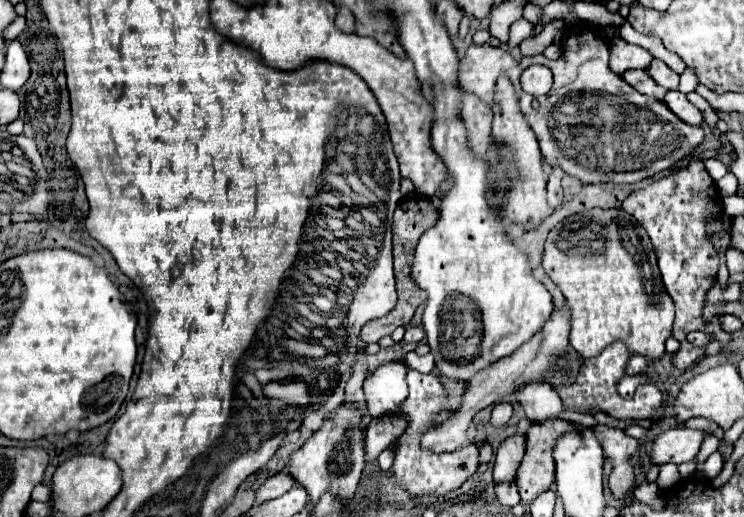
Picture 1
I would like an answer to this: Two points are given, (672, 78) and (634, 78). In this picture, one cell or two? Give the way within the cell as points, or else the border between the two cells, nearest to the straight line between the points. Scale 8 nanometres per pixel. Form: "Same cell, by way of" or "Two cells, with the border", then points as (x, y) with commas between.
Two cells, with the border (646, 70), (648, 72), (648, 75), (650, 75), (650, 77), (658, 85), (660, 85), (660, 87), (663, 87), (665, 90), (667, 90)

